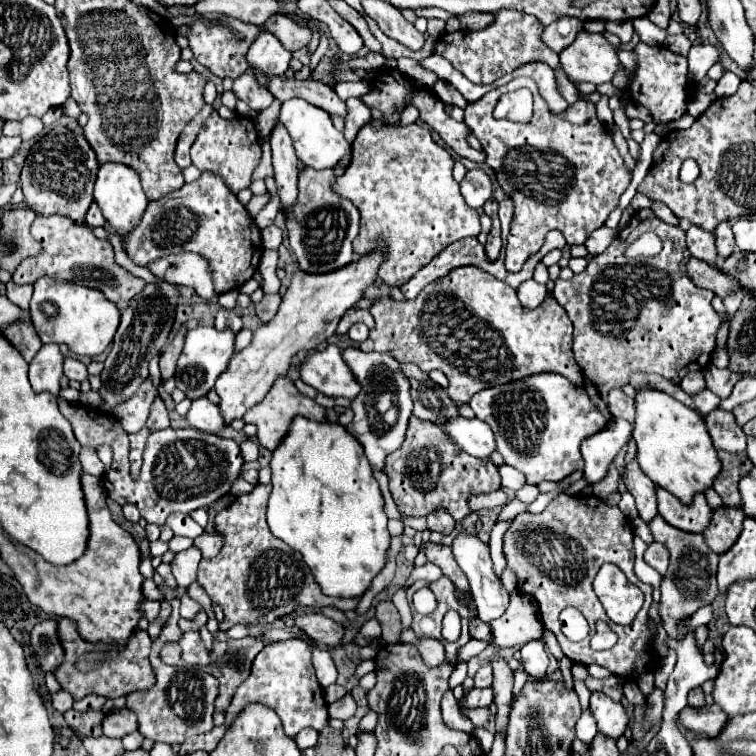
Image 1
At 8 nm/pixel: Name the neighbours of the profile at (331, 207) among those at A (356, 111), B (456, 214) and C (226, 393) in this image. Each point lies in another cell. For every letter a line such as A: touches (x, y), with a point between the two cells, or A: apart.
A: apart
B: touches (352, 204)
C: touches (325, 272)

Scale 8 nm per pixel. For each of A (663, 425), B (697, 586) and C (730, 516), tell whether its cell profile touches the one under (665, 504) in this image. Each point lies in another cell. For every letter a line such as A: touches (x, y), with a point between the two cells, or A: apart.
A: touches (676, 496)
B: touches (676, 527)
C: touches (709, 522)

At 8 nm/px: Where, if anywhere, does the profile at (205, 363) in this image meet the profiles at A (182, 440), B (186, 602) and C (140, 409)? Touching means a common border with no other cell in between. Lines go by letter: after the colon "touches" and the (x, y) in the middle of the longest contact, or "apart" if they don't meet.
A: apart
B: apart
C: apart

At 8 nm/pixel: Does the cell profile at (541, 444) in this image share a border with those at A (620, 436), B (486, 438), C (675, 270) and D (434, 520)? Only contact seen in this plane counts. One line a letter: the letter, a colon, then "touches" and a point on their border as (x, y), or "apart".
A: touches (583, 440)
B: touches (490, 428)
C: touches (598, 409)
D: apart

